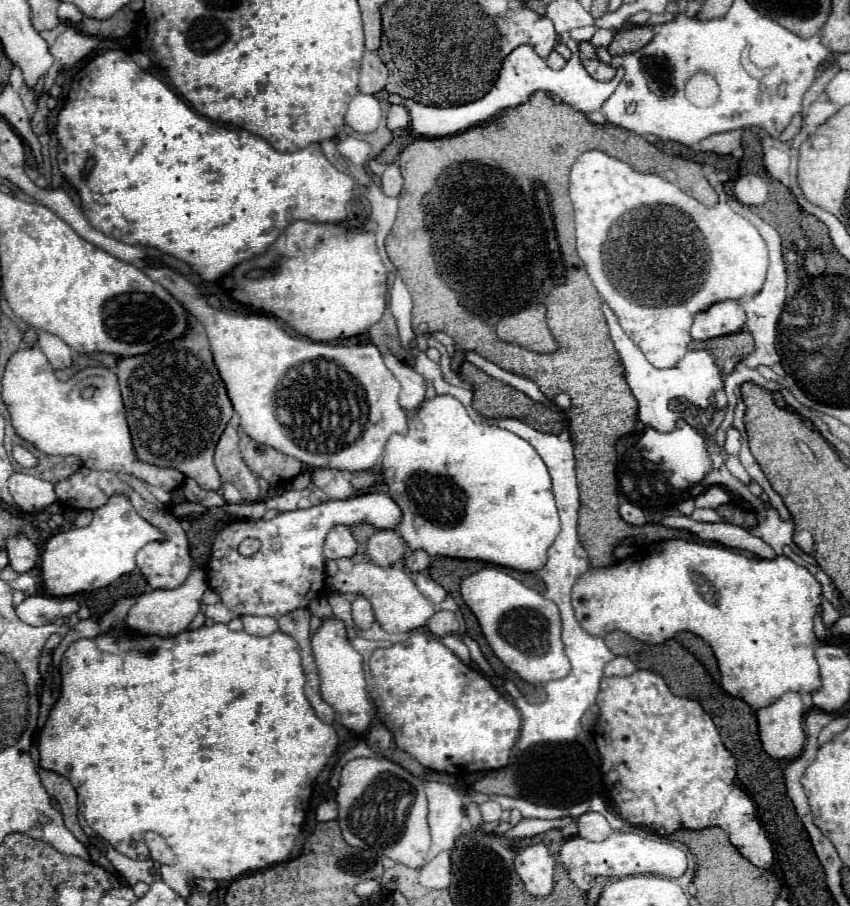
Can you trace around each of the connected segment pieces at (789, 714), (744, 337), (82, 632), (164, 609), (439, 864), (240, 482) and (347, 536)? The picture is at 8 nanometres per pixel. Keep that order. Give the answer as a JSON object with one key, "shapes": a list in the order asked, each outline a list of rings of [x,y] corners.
{"shapes":[[[[786,693],[776,703],[764,707],[758,711],[758,729],[760,729],[760,741],[764,751],[774,759],[796,759],[806,741],[804,733],[804,705],[802,697],[798,693]]],[[[740,331],[734,335],[706,341],[700,347],[708,349],[716,357],[716,365],[720,365],[720,373],[726,377],[744,357],[748,357],[752,353],[754,339],[750,333]]],[[[92,619],[80,621],[74,629],[70,629],[70,631],[66,633],[66,637],[60,641],[58,649],[54,651],[54,665],[56,665],[56,667],[60,667],[62,655],[64,655],[64,651],[68,649],[68,645],[70,645],[70,643],[74,643],[74,641],[78,641],[78,639],[84,639],[84,637],[92,639],[92,637],[96,637],[96,635],[100,635],[100,627],[98,627],[98,623],[96,623],[96,621],[92,621]]],[[[194,567],[184,585],[176,589],[162,589],[162,591],[154,591],[154,593],[150,591],[150,593],[140,595],[134,607],[126,615],[126,621],[124,621],[126,631],[142,633],[142,635],[160,635],[160,637],[174,637],[186,631],[194,615],[200,611],[202,595],[206,589],[208,589],[208,581],[206,581],[204,571],[200,567]]],[[[450,851],[436,855],[430,863],[420,867],[420,883],[428,889],[446,889],[452,877],[452,861]]],[[[226,427],[214,453],[214,463],[220,473],[222,483],[232,483],[238,487],[246,503],[256,503],[260,497],[258,477],[244,465],[238,449],[238,433],[234,427]]],[[[336,525],[326,537],[324,555],[326,559],[340,559],[340,557],[354,557],[358,543],[346,525]]]]}

